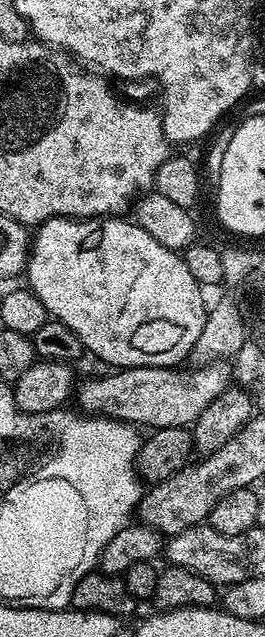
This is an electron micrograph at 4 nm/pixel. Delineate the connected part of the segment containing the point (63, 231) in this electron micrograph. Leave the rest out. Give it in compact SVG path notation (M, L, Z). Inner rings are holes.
M107 216L105 218L50 218L41 226L37 227L32 238L30 248L30 260L26 263L24 278L27 278L28 289L36 296L40 296L40 304L44 304L47 315L55 322L68 324L76 336L80 336L83 347L90 350L98 358L103 358L110 368L125 368L128 366L165 366L177 367L185 363L190 357L190 352L200 339L201 329L204 328L208 306L202 303L203 287L198 285L197 280L188 272L188 264L185 257L179 251L164 248L160 240L152 240L144 228L140 228L137 222L127 220L122 216Z

